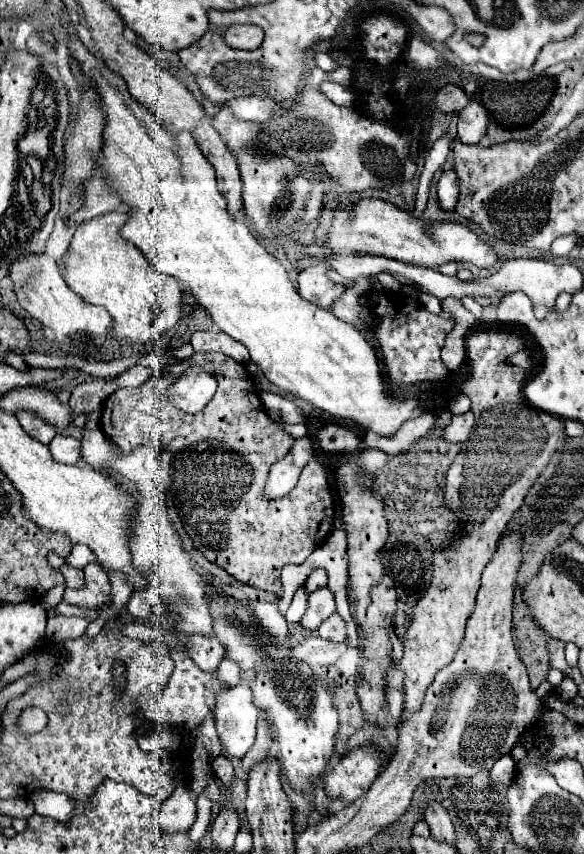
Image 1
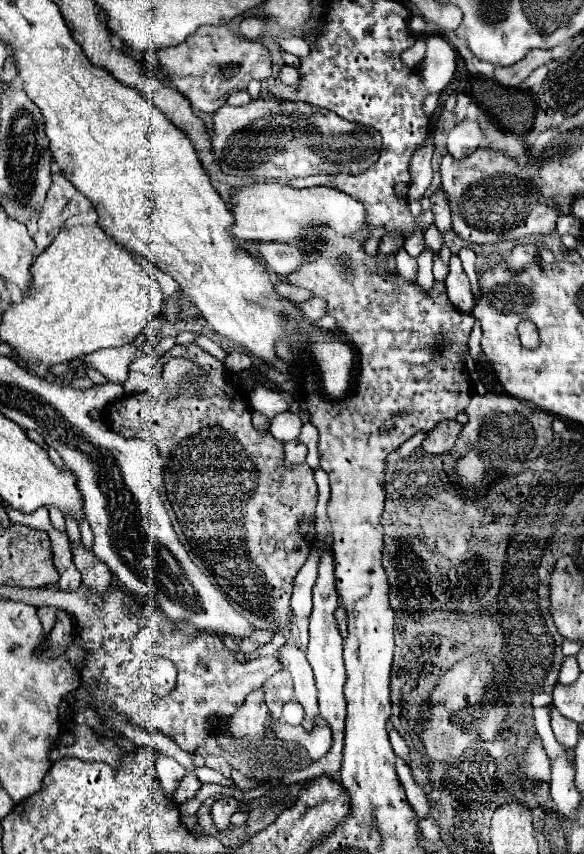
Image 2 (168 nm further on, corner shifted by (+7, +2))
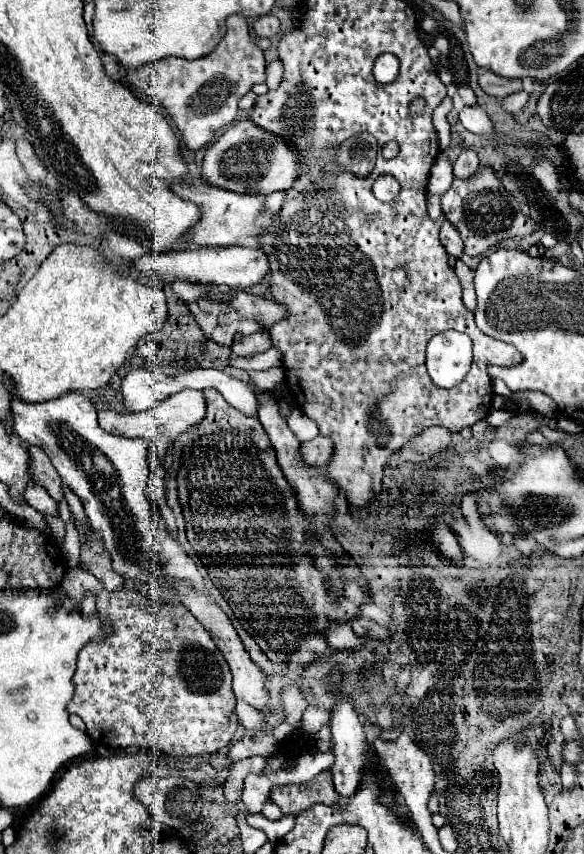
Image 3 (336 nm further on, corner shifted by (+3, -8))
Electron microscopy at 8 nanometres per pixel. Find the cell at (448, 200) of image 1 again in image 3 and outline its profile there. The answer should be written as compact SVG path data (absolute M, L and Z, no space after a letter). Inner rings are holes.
M442 221L442 229L440 229L440 241L442 245L446 247L448 255L454 255L454 257L460 257L462 255L462 239L458 235L458 231L454 231L454 225L450 221Z

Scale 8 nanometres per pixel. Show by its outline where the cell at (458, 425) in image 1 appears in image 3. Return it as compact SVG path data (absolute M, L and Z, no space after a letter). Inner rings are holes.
M430 427L428 431L422 431L418 437L408 441L402 447L400 457L412 463L426 463L442 455L450 447L452 447L452 431L446 431L446 427Z

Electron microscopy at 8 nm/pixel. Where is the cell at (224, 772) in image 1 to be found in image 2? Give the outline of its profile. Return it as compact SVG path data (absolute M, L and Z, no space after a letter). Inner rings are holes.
M220 797L212 807L212 817L214 817L216 829L226 831L230 827L230 817L236 811L238 811L238 801L234 797Z

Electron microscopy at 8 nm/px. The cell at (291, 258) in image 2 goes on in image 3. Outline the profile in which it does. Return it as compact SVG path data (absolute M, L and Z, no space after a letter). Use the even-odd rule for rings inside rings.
M198 247L184 251L168 253L148 253L138 261L132 261L136 269L166 283L184 281L184 283L208 283L208 285L226 285L230 289L248 289L256 285L270 273L270 263L266 253L256 247Z

